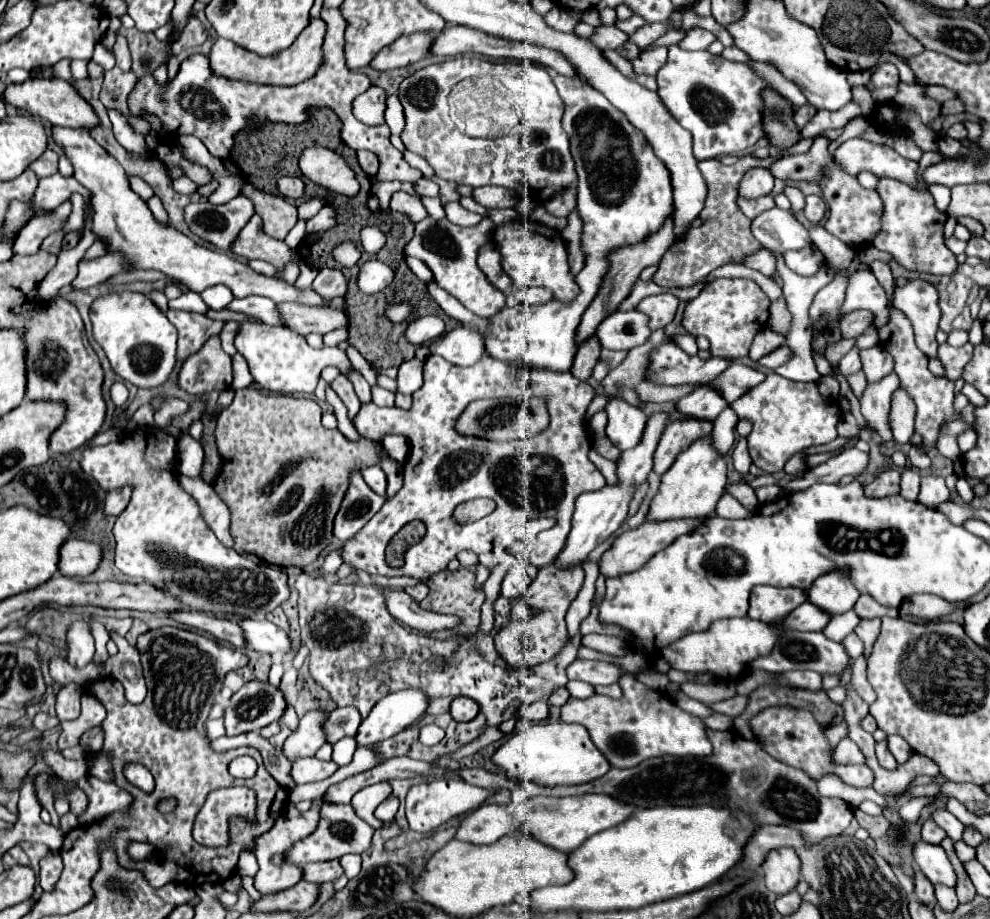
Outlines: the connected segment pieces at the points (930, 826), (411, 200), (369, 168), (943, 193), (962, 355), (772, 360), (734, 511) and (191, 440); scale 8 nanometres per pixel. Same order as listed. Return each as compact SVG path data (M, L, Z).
M926 820L922 824L922 840L930 842L930 844L940 844L940 840L946 836L946 832L934 822L934 820Z
M394 192L392 200L390 200L390 210L398 210L402 214L406 214L412 222L420 222L422 218L426 218L426 210L422 206L422 202L410 194L404 192Z
M358 150L358 162L362 170L366 170L368 176L374 176L378 172L378 156L368 150Z
M932 184L928 187L928 190L932 194L938 210L940 210L940 212L946 213L951 201L950 188L940 184Z
M948 342L938 346L938 360L942 362L942 366L944 366L944 370L946 370L946 378L948 378L950 382L954 382L954 380L960 378L964 366L966 366L966 364L970 362L970 358L972 358L972 350L974 350L974 346L972 346L970 342L964 344L964 346L960 346L960 348L950 346Z
M782 344L780 348L776 348L774 352L770 352L768 356L764 356L764 358L760 358L758 362L764 366L764 368L770 368L770 370L776 370L778 366L782 366L782 364L786 364L790 358L792 358L794 354L792 354L792 350L786 346L786 344Z
M724 492L724 496L718 500L716 504L716 516L722 516L722 518L744 518L744 516L750 516L752 512L748 512L734 496L730 496L728 492Z
M196 420L188 426L188 432L184 432L178 438L176 462L178 462L180 474L188 474L188 476L200 474L200 466L202 466L202 458L204 458L204 450L200 446L200 436L202 436L202 422Z

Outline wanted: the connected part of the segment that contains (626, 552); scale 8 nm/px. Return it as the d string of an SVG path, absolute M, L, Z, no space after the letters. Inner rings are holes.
M666 520L666 522L644 522L642 526L634 528L634 530L626 530L624 534L620 534L612 548L608 548L600 562L598 562L598 570L604 578L614 578L614 576L622 576L628 572L634 572L638 568L642 568L652 554L664 550L672 540L676 540L682 534L688 534L690 530L696 528L696 524L700 524L700 520Z

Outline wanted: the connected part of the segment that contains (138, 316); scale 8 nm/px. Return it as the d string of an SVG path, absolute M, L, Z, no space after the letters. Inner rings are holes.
M122 290L100 296L90 306L90 320L96 342L120 378L138 388L154 388L168 380L176 364L176 328L146 294Z

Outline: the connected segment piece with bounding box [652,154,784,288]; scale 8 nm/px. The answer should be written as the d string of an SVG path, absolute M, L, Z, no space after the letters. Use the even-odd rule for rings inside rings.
M784 155L768 156L761 160L752 156L742 156L736 164L722 164L720 160L704 160L698 162L698 168L702 172L702 178L706 180L708 194L704 202L704 210L700 212L702 226L688 228L684 238L674 242L668 252L662 256L656 274L652 276L652 282L660 288L690 288L698 282L702 282L710 272L724 264L742 264L746 256L758 252L762 244L752 236L750 232L750 220L742 214L742 210L736 206L736 188L740 178L750 168L764 167L770 165Z

